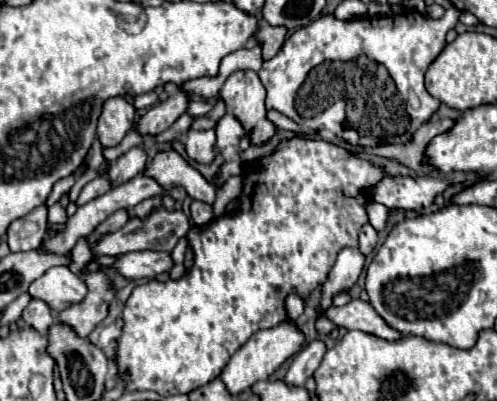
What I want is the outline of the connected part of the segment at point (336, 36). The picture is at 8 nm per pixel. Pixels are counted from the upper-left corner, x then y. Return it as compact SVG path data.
M450 7L440 19L424 17L422 13L404 13L394 17L366 17L358 21L336 21L332 15L322 15L316 23L294 31L276 57L264 61L258 71L262 85L266 87L266 107L284 113L294 119L300 127L306 127L302 117L314 117L316 113L330 107L334 101L346 101L346 121L344 121L344 101L334 103L328 113L318 115L318 127L330 129L336 137L352 145L380 145L380 143L410 143L414 131L426 123L438 109L440 101L430 97L424 87L424 73L428 65L444 49L446 33L454 29L460 11Z

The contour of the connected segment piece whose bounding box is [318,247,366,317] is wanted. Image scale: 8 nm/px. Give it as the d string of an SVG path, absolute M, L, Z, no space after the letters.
M348 247L344 251L340 251L340 255L338 255L330 275L328 275L328 283L324 283L324 289L322 289L324 297L322 297L320 311L318 311L320 317L324 317L334 295L346 288L352 289L356 285L360 273L364 271L364 263L366 263L366 257L360 253L360 249Z

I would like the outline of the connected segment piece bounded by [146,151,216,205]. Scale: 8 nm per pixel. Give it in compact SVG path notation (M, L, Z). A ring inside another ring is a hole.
M176 151L158 153L146 171L148 175L156 175L164 189L182 185L192 199L208 205L212 205L216 199L216 187L208 183L196 169L192 169Z

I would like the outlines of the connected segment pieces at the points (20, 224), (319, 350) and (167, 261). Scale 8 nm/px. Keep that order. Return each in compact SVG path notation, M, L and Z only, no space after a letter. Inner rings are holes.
M46 205L36 207L22 219L16 219L8 227L8 245L10 251L32 251L40 249L44 243L48 223L46 223Z
M316 339L316 341L312 341L312 343L308 343L308 347L302 349L302 351L294 357L294 361L292 361L292 365L290 365L284 381L286 381L288 385L304 385L304 381L306 381L308 377L312 377L312 373L318 369L324 351L326 351L326 343L324 343L324 341Z
M138 251L116 257L112 267L126 279L154 279L158 273L172 269L172 259L168 253Z

